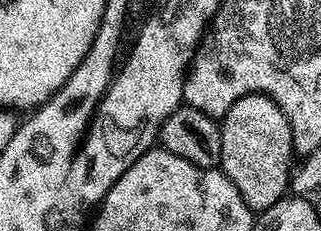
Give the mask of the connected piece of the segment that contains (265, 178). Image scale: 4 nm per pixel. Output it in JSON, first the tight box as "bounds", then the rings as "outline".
{"bounds":[219,93,294,211],"outline":[[[251,93],[230,107],[219,126],[222,135],[219,168],[223,169],[230,183],[238,187],[238,195],[242,195],[242,199],[254,211],[266,210],[282,200],[290,189],[294,150],[288,117],[280,110],[278,103],[263,93]]]}

